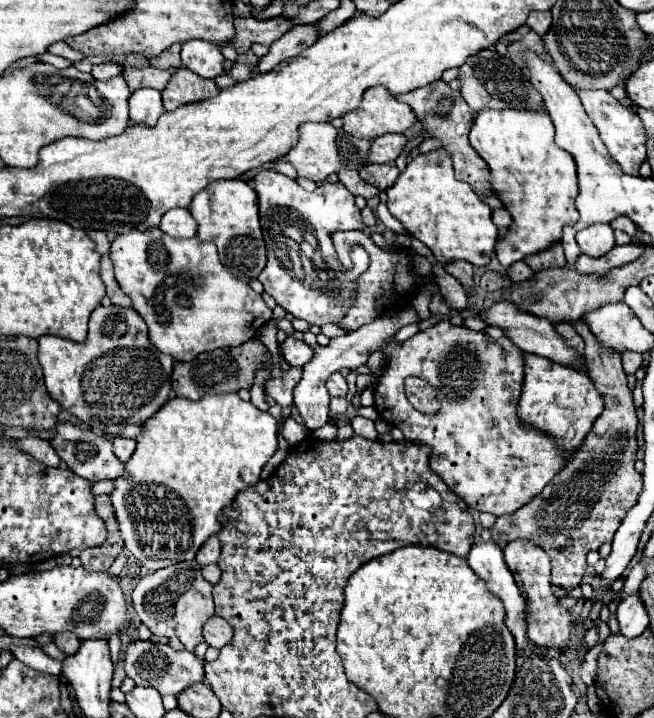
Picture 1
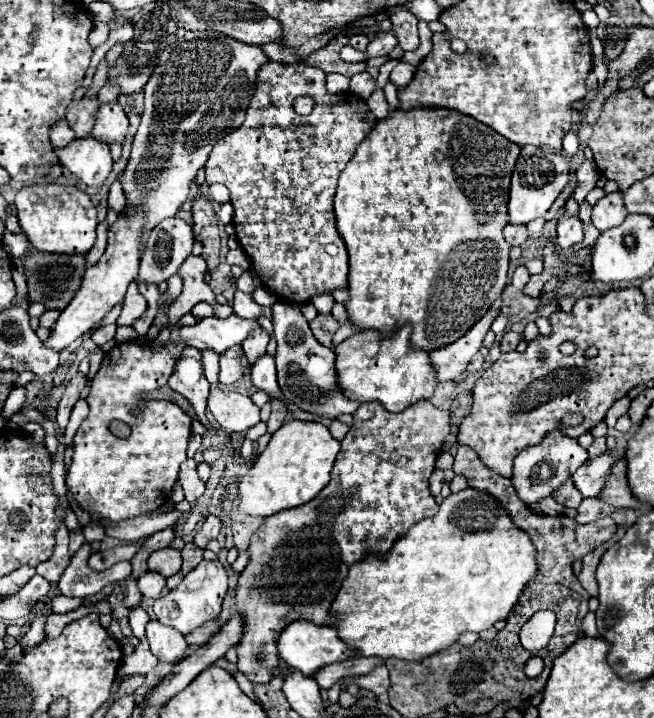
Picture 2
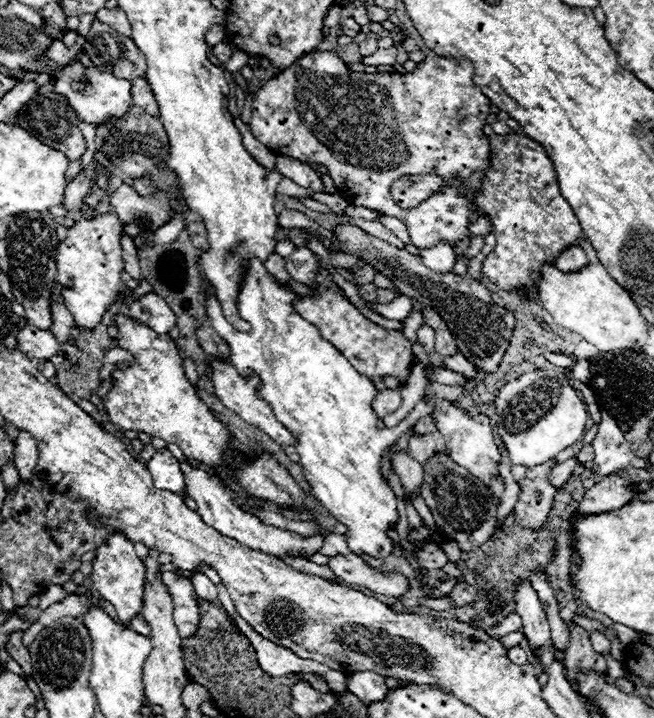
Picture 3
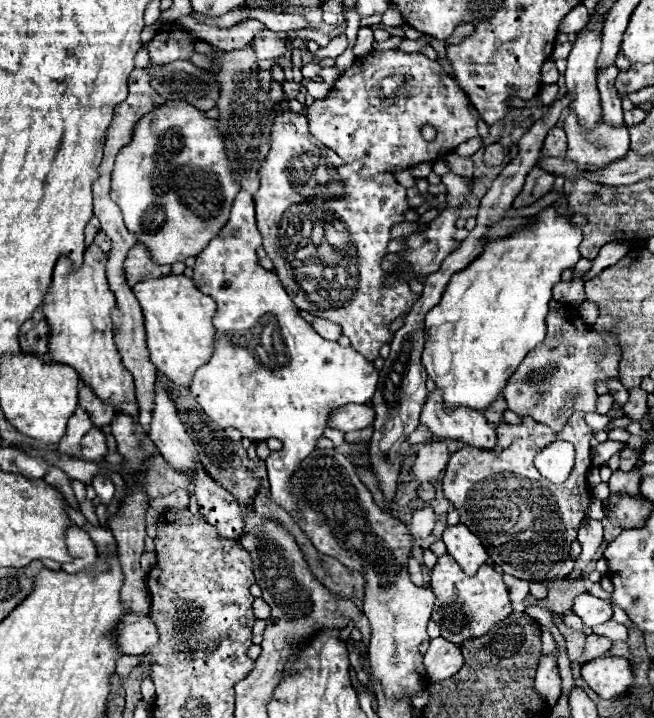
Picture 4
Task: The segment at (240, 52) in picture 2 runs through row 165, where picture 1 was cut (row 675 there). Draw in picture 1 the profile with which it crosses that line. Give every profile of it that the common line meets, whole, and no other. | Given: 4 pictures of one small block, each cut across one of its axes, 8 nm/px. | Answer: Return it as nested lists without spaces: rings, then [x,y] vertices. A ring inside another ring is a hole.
[[[142,640],[132,642],[126,650],[124,666],[126,666],[126,674],[136,682],[136,686],[152,686],[162,696],[166,696],[166,694],[178,696],[192,684],[198,684],[204,680],[204,660],[198,658],[194,652],[190,652],[190,650],[178,652],[168,644],[150,642],[150,640],[148,642],[142,642]]]

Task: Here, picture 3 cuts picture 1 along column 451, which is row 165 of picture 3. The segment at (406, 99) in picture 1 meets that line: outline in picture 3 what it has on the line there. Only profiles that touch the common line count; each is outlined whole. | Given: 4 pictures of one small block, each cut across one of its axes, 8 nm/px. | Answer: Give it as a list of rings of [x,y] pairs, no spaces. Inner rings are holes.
[[[132,104],[124,118],[96,126],[94,160],[66,186],[64,208],[72,212],[74,220],[104,214],[106,202],[110,198],[110,186],[120,186],[124,178],[138,178],[144,172],[152,172],[154,166],[160,164],[166,156],[168,156],[168,136],[164,132],[162,122],[158,122],[158,118],[152,118],[142,108]],[[82,202],[86,206],[82,206]]]

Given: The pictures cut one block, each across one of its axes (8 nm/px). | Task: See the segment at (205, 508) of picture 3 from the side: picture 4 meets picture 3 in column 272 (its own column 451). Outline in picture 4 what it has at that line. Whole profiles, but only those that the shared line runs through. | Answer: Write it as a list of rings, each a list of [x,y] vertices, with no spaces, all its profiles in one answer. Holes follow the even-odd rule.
[[[462,524],[448,526],[442,534],[442,540],[448,548],[448,554],[460,564],[466,574],[476,574],[480,564],[488,564],[488,554],[482,542]]]

